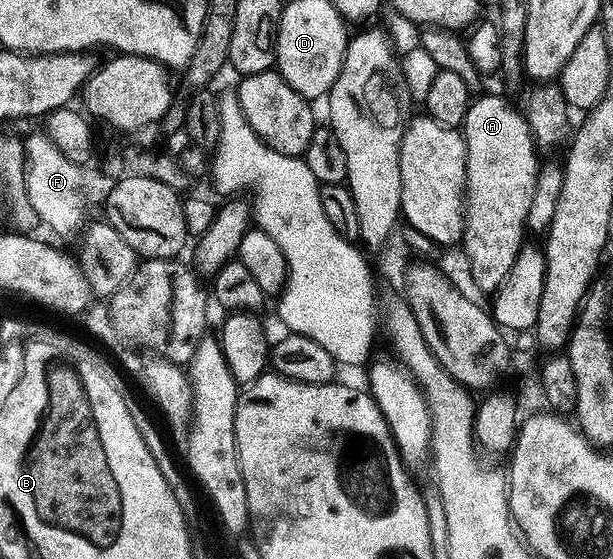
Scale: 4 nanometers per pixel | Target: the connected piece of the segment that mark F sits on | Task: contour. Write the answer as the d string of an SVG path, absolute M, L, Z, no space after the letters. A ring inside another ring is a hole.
M45 132L34 134L26 141L27 187L29 205L35 209L39 220L60 237L72 237L87 224L84 175L73 158L57 147Z

